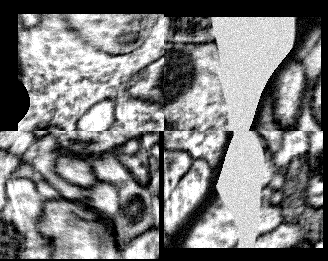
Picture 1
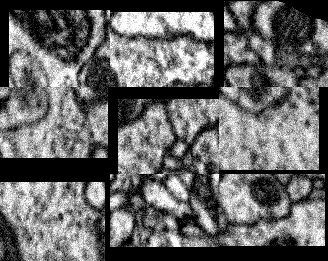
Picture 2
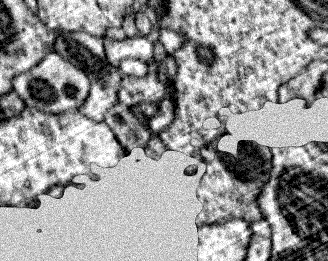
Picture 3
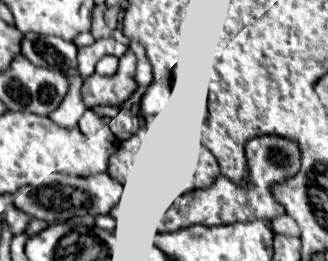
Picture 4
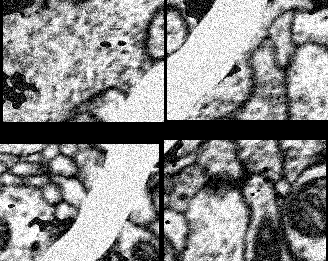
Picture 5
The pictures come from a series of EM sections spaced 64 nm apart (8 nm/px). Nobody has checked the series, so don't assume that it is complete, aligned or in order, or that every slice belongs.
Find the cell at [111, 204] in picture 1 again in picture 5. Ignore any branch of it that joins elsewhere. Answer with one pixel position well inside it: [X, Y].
[62, 163]

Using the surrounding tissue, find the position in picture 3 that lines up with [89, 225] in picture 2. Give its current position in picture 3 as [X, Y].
[200, 25]

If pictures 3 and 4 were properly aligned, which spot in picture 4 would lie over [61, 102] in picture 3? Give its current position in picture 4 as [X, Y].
[36, 107]

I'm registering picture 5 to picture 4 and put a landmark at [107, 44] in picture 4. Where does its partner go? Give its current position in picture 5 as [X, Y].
[47, 166]

